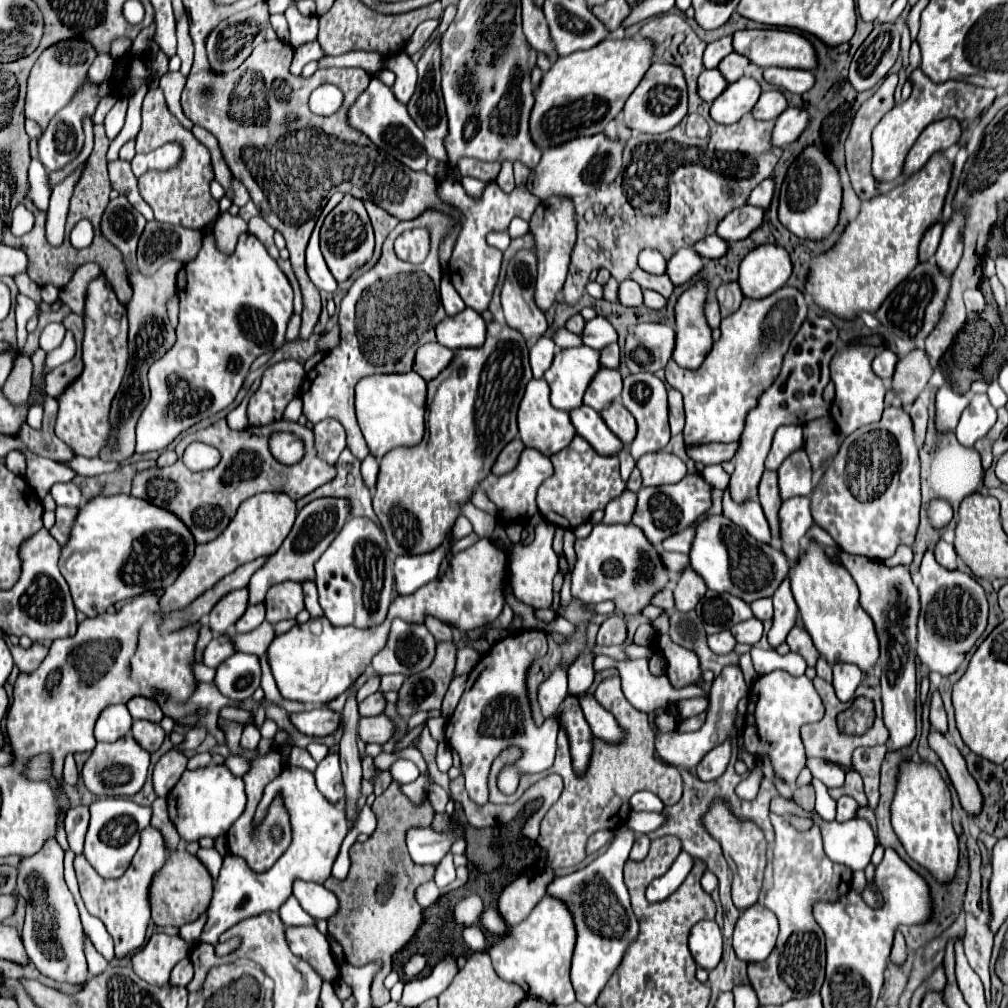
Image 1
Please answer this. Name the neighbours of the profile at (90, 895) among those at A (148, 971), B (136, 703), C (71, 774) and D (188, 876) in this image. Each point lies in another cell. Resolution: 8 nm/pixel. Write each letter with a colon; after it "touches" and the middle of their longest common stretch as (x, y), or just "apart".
A: touches (135, 953)
B: apart
C: apart
D: touches (151, 883)

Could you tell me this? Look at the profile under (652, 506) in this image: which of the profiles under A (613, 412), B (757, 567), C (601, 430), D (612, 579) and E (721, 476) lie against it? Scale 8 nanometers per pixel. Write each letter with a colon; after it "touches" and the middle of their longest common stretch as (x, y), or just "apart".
A: apart
B: touches (701, 518)
C: apart
D: touches (645, 534)
E: touches (706, 481)

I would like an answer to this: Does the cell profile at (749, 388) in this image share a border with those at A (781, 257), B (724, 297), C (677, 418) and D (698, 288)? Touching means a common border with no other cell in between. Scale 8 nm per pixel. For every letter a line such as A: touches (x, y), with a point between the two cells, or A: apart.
A: touches (767, 295)
B: touches (735, 309)
C: touches (682, 404)
D: touches (692, 368)

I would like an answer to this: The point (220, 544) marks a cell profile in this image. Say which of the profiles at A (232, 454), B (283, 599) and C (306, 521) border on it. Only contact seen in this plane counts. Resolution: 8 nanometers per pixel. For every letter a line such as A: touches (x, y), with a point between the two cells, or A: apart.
A: touches (241, 503)
B: apart
C: touches (285, 537)

